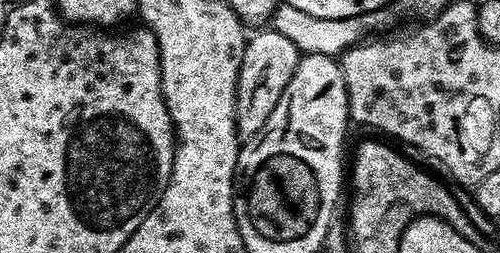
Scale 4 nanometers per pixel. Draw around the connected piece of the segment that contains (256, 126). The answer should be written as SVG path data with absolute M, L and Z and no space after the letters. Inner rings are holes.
M262 28L249 35L238 77L236 124L239 139L256 136L260 128L264 128L268 116L272 116L272 108L280 104L280 96L284 96L284 88L288 88L288 80L292 80L292 74L296 72L299 57L296 44L272 28Z

